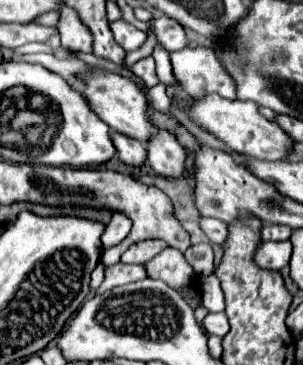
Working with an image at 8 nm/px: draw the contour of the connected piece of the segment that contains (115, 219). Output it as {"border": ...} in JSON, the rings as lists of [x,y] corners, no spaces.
{"border":[[[114,213],[112,219],[110,219],[110,223],[106,225],[102,237],[100,237],[102,249],[110,249],[110,247],[118,245],[128,235],[130,227],[132,227],[132,223],[130,223],[130,219],[126,219],[126,215],[116,215]]]}

